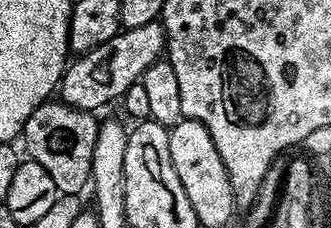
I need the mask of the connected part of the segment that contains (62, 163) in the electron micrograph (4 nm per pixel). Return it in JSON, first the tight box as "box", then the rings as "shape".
{"box":[23,99,98,195],"shape":[[[50,99],[27,119],[23,138],[29,144],[28,156],[47,167],[47,175],[55,179],[58,194],[77,195],[90,184],[97,138],[98,118],[90,110],[76,109],[60,99]]]}

